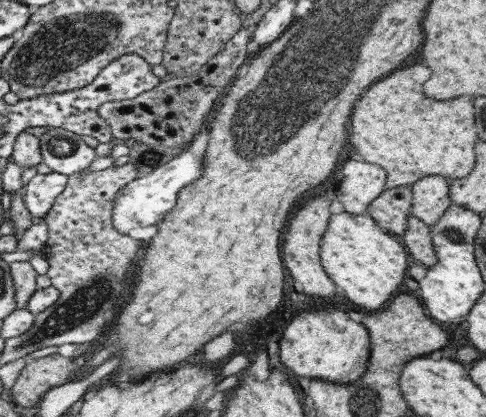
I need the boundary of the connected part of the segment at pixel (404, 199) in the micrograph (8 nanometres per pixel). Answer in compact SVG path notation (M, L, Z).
M407 185L384 190L367 206L365 213L382 230L398 238L406 231L411 198L410 187Z

